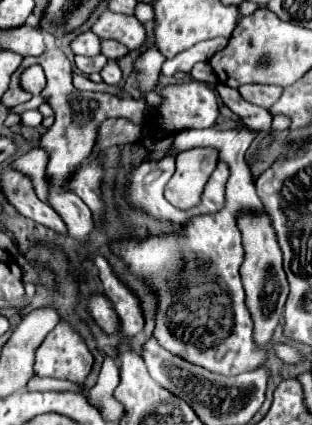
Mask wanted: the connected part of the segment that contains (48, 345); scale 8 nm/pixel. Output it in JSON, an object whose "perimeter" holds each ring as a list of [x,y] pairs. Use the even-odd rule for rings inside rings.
{"perimeter":[[[59,322],[35,352],[35,374],[83,384],[93,366],[93,356],[83,338],[67,322]]]}

